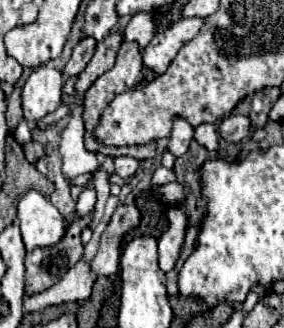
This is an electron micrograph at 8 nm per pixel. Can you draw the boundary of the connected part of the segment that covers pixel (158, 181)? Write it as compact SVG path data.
M159 166L159 168L155 170L155 174L153 174L151 184L153 184L153 188L155 188L155 186L167 184L167 182L175 182L175 172L169 170L169 168L165 168L165 166Z

